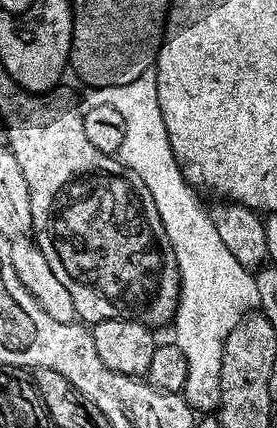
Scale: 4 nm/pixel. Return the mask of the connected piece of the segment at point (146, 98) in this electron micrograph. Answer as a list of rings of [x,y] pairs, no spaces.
[[[151,68],[147,72],[143,72],[143,76],[138,76],[137,79],[131,80],[131,84],[119,84],[118,86],[94,86],[86,89],[86,91],[86,94],[83,94],[86,103],[96,104],[98,106],[110,106],[111,108],[115,108],[115,112],[120,112],[123,115],[123,124],[127,124],[127,133],[123,135],[123,144],[121,145],[119,161],[121,161],[121,163],[127,168],[131,168],[131,172],[135,172],[135,176],[139,176],[139,180],[143,180],[143,184],[147,184],[147,188],[151,192],[151,200],[155,200],[155,208],[159,208],[159,220],[163,220],[163,228],[167,232],[167,240],[175,252],[177,271],[181,277],[181,289],[177,299],[177,313],[175,315],[175,327],[177,326],[175,341],[179,348],[183,348],[183,356],[187,356],[187,384],[183,391],[185,403],[187,403],[195,412],[216,411],[217,407],[221,404],[219,376],[221,375],[221,369],[223,368],[223,344],[227,340],[231,328],[235,328],[235,324],[239,324],[241,318],[244,318],[246,314],[261,305],[261,301],[259,300],[259,288],[257,287],[257,280],[254,271],[248,266],[239,264],[239,260],[235,260],[235,256],[231,256],[231,248],[227,248],[227,244],[223,244],[223,236],[219,236],[219,228],[215,228],[212,213],[207,209],[207,206],[205,210],[204,204],[197,199],[198,191],[193,188],[187,188],[183,172],[179,168],[179,164],[171,152],[171,140],[167,136],[167,124],[163,124],[163,112],[159,108],[159,88],[157,87],[156,69]]]

